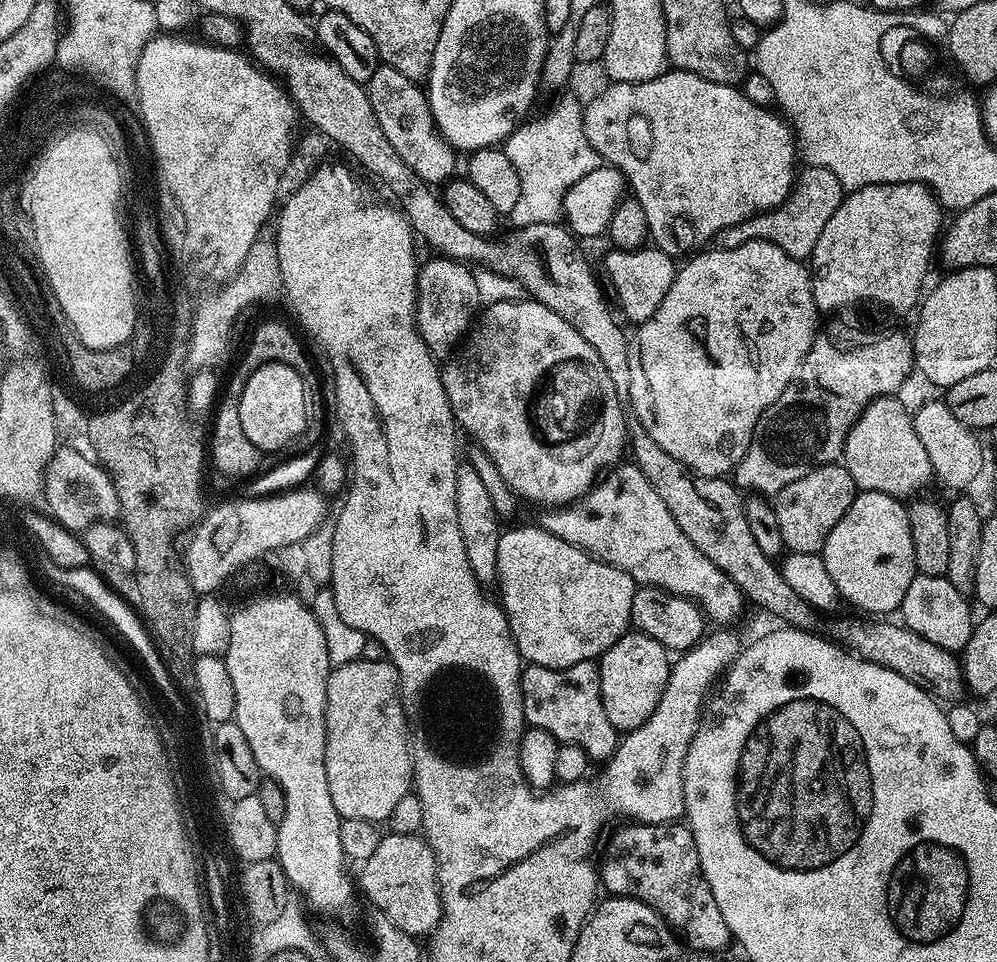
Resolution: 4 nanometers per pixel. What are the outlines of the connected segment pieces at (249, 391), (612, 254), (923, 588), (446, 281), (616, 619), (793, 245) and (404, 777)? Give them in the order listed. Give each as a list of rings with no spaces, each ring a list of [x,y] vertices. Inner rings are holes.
[[[285,364],[258,366],[242,390],[238,414],[242,417],[242,430],[246,430],[246,438],[254,447],[264,454],[279,453],[306,426],[306,394],[300,373]]]
[[[645,246],[634,250],[618,248],[608,250],[604,256],[605,277],[603,276],[603,279],[606,284],[606,279],[608,279],[607,287],[610,292],[610,287],[612,287],[611,295],[614,300],[614,295],[616,295],[615,303],[618,305],[619,315],[629,325],[632,323],[632,326],[645,324],[650,318],[650,314],[654,314],[654,310],[658,310],[658,306],[662,306],[662,298],[666,298],[666,290],[670,290],[677,271],[677,261],[655,246]],[[618,303],[620,303],[620,308]]]
[[[917,574],[910,582],[910,590],[906,590],[906,598],[902,598],[898,616],[905,628],[926,638],[926,642],[934,642],[934,646],[942,646],[946,651],[956,654],[966,646],[966,642],[970,642],[974,627],[971,607],[973,605],[969,597],[959,592],[946,576]]]
[[[438,256],[425,267],[419,269],[417,277],[418,308],[421,313],[417,315],[417,328],[420,337],[426,342],[433,357],[437,361],[447,361],[459,347],[463,338],[468,334],[480,308],[480,295],[475,273],[463,261],[451,260],[449,257]]]
[[[512,528],[501,531],[498,538],[498,589],[499,603],[520,652],[521,661],[547,668],[569,668],[578,662],[596,660],[604,655],[614,642],[629,631],[632,622],[634,594],[638,587],[635,580],[622,570],[601,560],[595,560],[589,552],[550,534],[544,528]]]
[[[805,167],[799,173],[798,179],[787,200],[784,200],[776,208],[761,216],[751,216],[750,219],[735,224],[720,231],[718,237],[719,247],[737,248],[746,242],[761,240],[778,246],[778,250],[786,250],[790,258],[807,261],[812,255],[814,245],[818,243],[818,237],[822,235],[822,229],[826,222],[830,222],[834,210],[844,201],[846,190],[825,168]]]
[[[358,659],[349,664],[333,667],[331,674],[328,675],[328,685],[326,686],[326,758],[324,761],[326,762],[326,782],[330,782],[330,799],[334,801],[334,810],[338,810],[341,820],[358,818],[379,825],[381,822],[386,822],[390,818],[390,814],[394,814],[394,806],[398,806],[398,801],[406,798],[406,794],[413,791],[410,729],[408,720],[404,717],[404,703],[400,700],[400,672],[392,665],[391,660],[368,662]]]

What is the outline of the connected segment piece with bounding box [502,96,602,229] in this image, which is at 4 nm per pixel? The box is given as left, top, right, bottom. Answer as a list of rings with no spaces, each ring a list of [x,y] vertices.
[[[564,96],[553,102],[549,112],[521,124],[504,141],[506,158],[514,162],[518,182],[522,182],[522,194],[518,194],[518,202],[510,213],[513,229],[557,223],[564,209],[566,190],[570,190],[578,178],[590,174],[590,170],[601,167],[599,154],[590,146],[590,138],[586,138],[584,110],[583,103],[579,104],[572,96]]]

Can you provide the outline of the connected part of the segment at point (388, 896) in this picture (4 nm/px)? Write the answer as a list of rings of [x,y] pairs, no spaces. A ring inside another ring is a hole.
[[[389,831],[381,835],[374,854],[359,865],[358,888],[377,908],[375,911],[398,926],[398,930],[417,938],[428,938],[444,916],[436,865],[436,854],[423,835],[407,836]]]

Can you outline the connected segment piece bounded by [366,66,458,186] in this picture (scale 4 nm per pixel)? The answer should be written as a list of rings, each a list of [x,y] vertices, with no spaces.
[[[381,66],[368,79],[366,91],[378,118],[378,126],[382,126],[382,134],[390,138],[390,146],[398,150],[398,158],[402,158],[402,162],[406,162],[406,166],[410,166],[410,170],[414,170],[414,174],[418,174],[418,178],[427,184],[447,185],[457,175],[458,153],[434,129],[425,89],[417,81],[406,78],[406,74],[398,74],[398,70]]]

